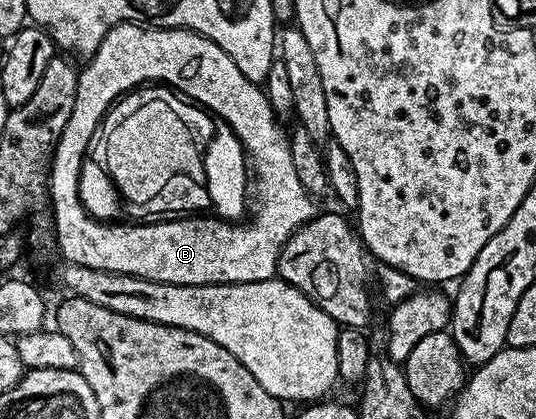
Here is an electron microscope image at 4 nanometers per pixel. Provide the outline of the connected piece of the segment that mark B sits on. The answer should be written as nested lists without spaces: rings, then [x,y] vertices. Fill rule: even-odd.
[[[120,23],[117,27],[112,27],[110,33],[106,33],[106,37],[102,41],[102,45],[87,60],[88,68],[80,71],[80,80],[78,81],[78,93],[76,94],[76,104],[74,109],[70,109],[70,121],[66,121],[66,129],[62,129],[62,133],[56,142],[56,152],[52,155],[52,169],[48,176],[48,194],[50,196],[50,218],[54,228],[54,243],[65,256],[67,262],[77,263],[78,265],[86,265],[90,269],[102,269],[103,271],[113,271],[114,273],[126,273],[127,275],[137,275],[143,279],[153,279],[159,283],[173,283],[174,285],[210,285],[211,283],[249,283],[250,281],[266,281],[273,278],[277,274],[276,266],[278,265],[278,257],[280,250],[286,245],[286,241],[293,233],[304,223],[309,223],[315,219],[318,214],[316,208],[317,200],[309,195],[306,189],[302,189],[301,183],[298,181],[298,172],[294,169],[294,161],[290,161],[290,145],[288,144],[288,135],[283,131],[276,122],[278,116],[272,110],[270,101],[268,100],[265,88],[263,86],[250,82],[246,77],[242,77],[242,69],[238,69],[238,65],[229,55],[222,49],[218,49],[218,45],[214,45],[214,41],[210,41],[205,35],[197,35],[195,31],[185,31],[183,29],[161,29],[155,25],[141,25],[139,23]],[[149,81],[155,81],[160,85],[167,85],[175,89],[179,94],[188,96],[189,99],[200,104],[201,107],[208,108],[214,115],[221,117],[232,117],[228,115],[236,115],[235,122],[238,124],[238,134],[240,142],[244,144],[245,152],[249,156],[260,155],[260,223],[252,223],[249,227],[239,227],[241,224],[236,221],[225,221],[219,217],[172,217],[167,221],[144,221],[139,225],[105,225],[101,220],[93,219],[89,215],[88,210],[82,205],[80,200],[80,174],[82,173],[82,165],[84,158],[88,152],[88,146],[92,144],[96,137],[97,130],[108,113],[109,107],[113,106],[125,93],[147,84]]]

